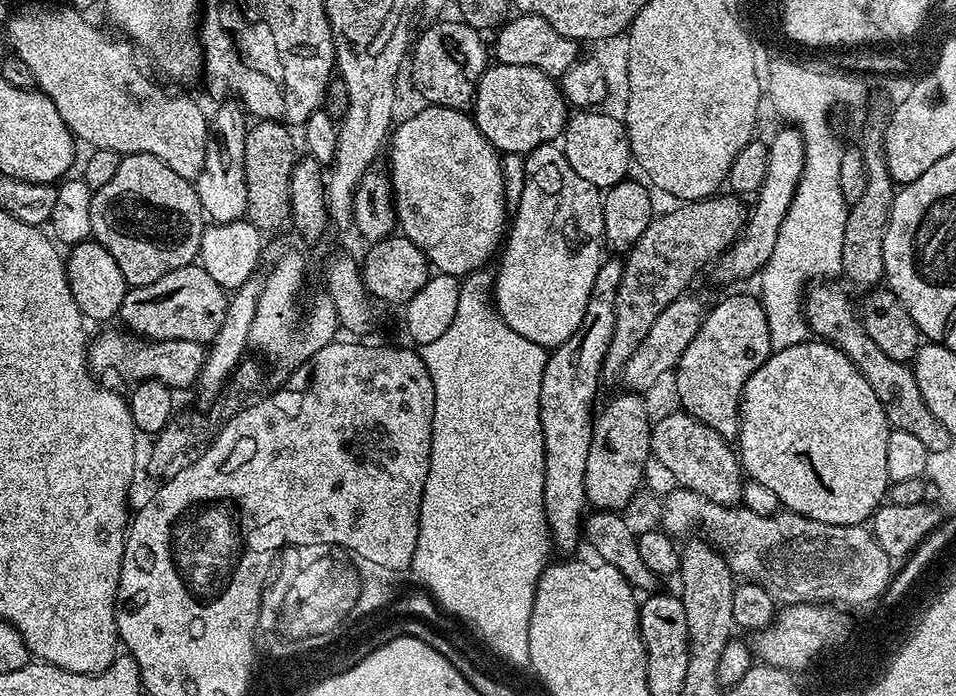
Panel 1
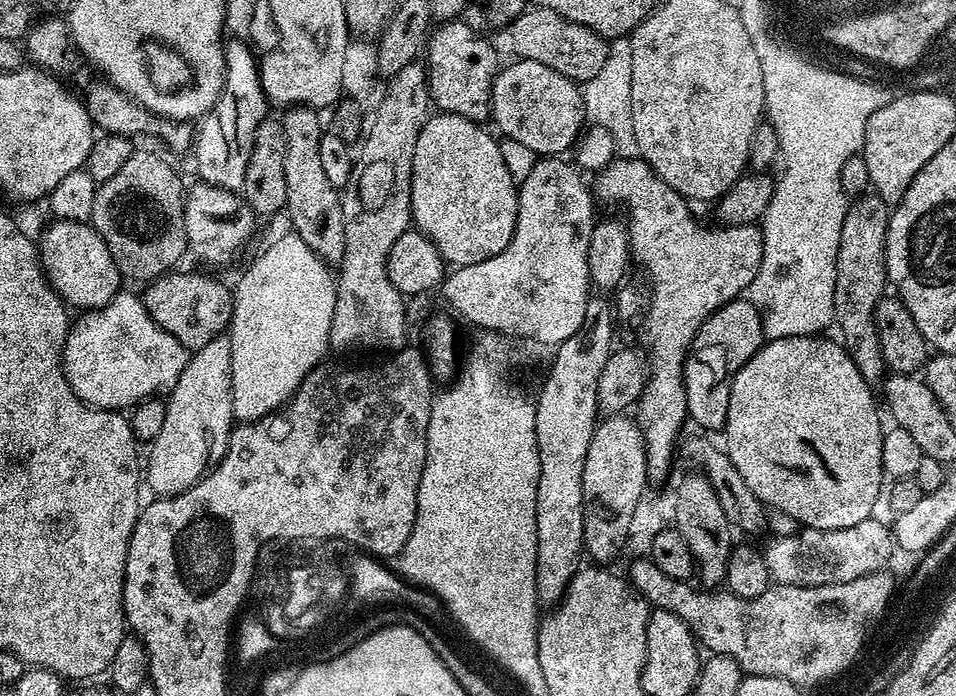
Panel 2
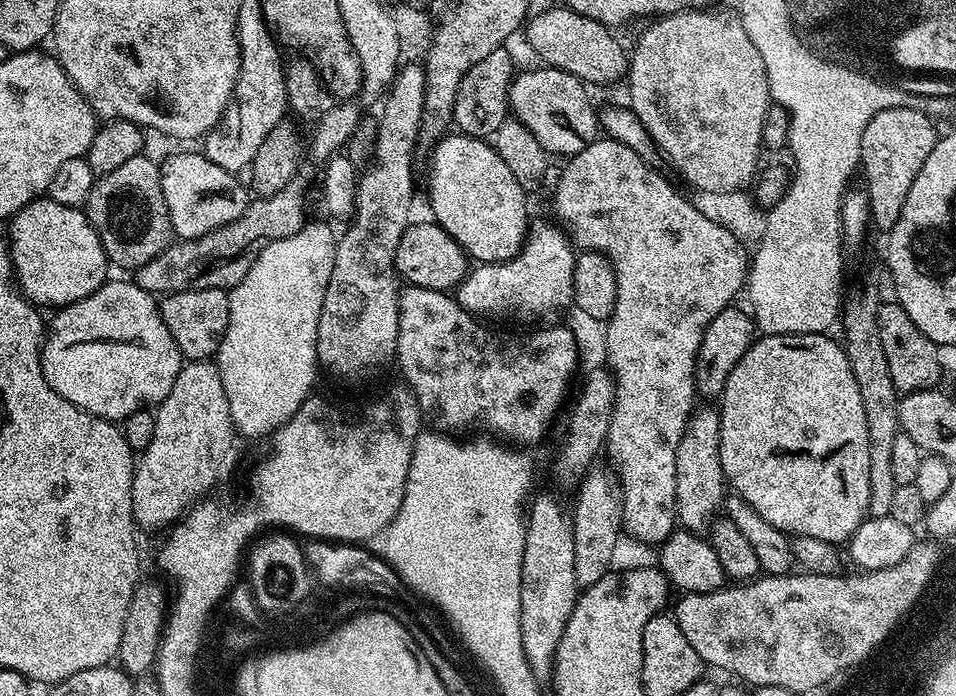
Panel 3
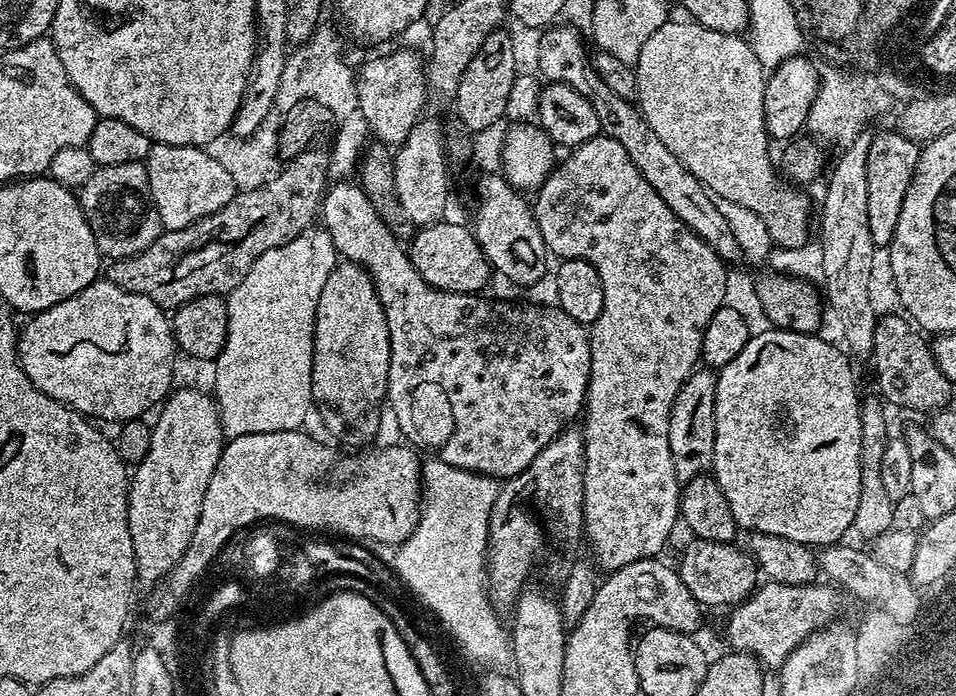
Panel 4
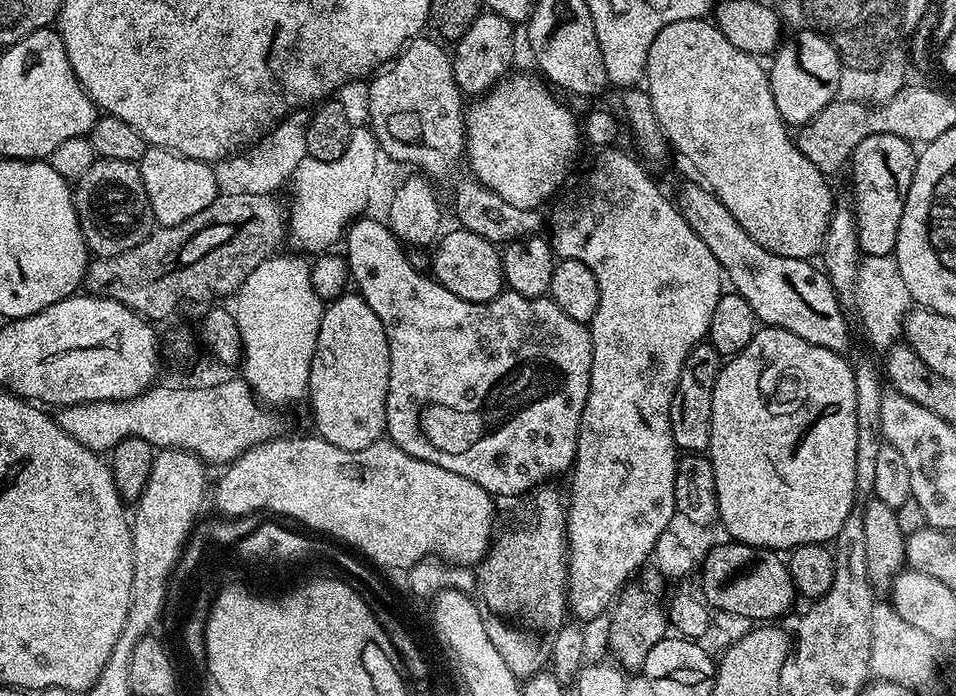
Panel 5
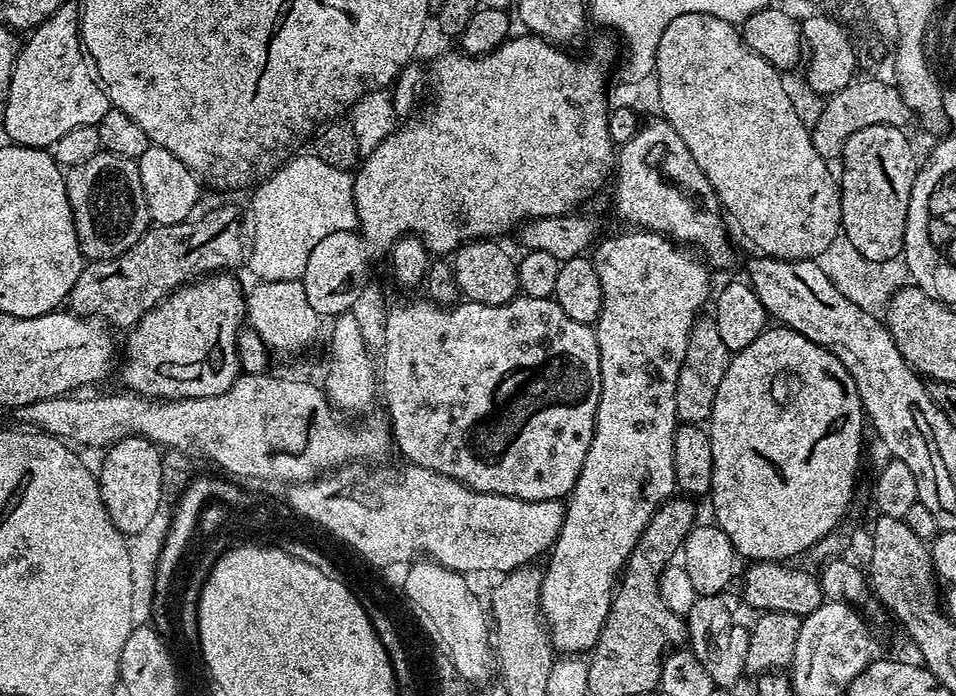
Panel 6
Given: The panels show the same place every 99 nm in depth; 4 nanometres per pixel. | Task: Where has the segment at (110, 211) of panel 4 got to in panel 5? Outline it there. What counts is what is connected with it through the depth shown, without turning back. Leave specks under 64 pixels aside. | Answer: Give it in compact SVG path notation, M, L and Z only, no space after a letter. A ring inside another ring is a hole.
M98 158L94 166L90 166L90 170L86 170L86 174L82 174L82 178L75 181L74 199L76 217L80 223L84 241L88 244L89 253L93 257L122 254L122 250L130 250L138 246L138 242L145 240L154 231L152 207L146 198L146 186L142 186L142 174L136 164Z

